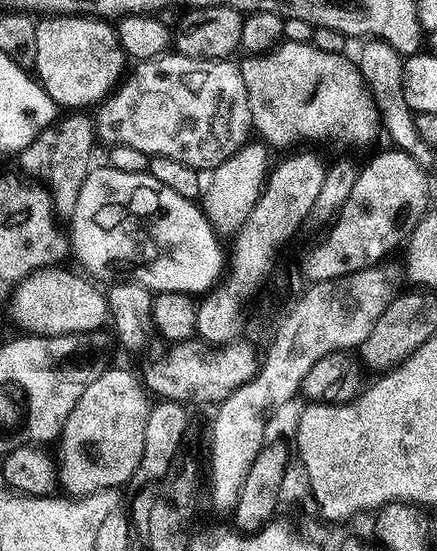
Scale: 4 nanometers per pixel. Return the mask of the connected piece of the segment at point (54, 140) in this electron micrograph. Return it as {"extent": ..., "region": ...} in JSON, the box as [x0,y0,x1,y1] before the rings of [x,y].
{"extent":[18,114,94,218],"region":[[[88,114],[64,115],[61,115],[55,124],[42,130],[42,134],[38,134],[38,138],[30,142],[30,146],[21,150],[18,161],[20,160],[21,168],[19,171],[29,181],[46,186],[55,211],[61,217],[64,215],[64,218],[68,218],[74,210],[74,202],[78,200],[78,190],[82,188],[82,182],[90,171],[88,159],[92,156],[92,144],[94,145],[94,120]]]}

